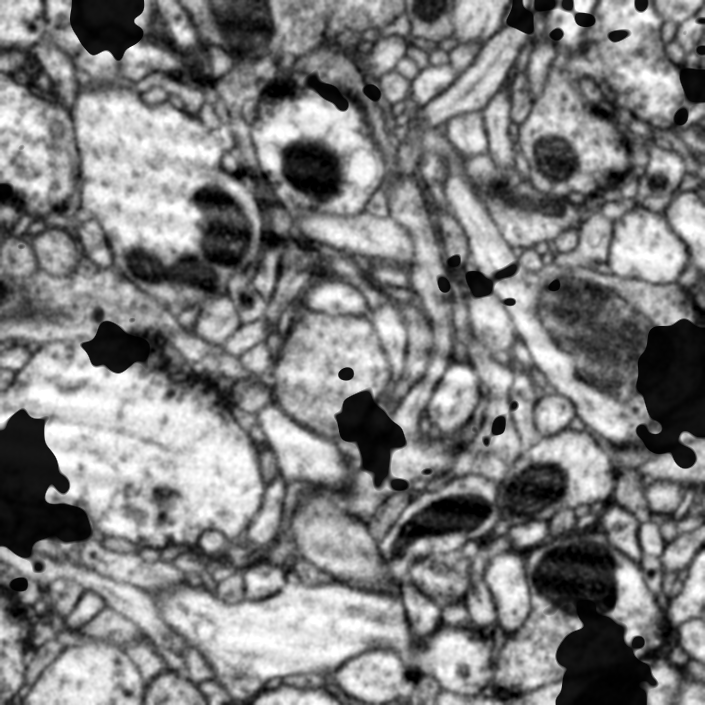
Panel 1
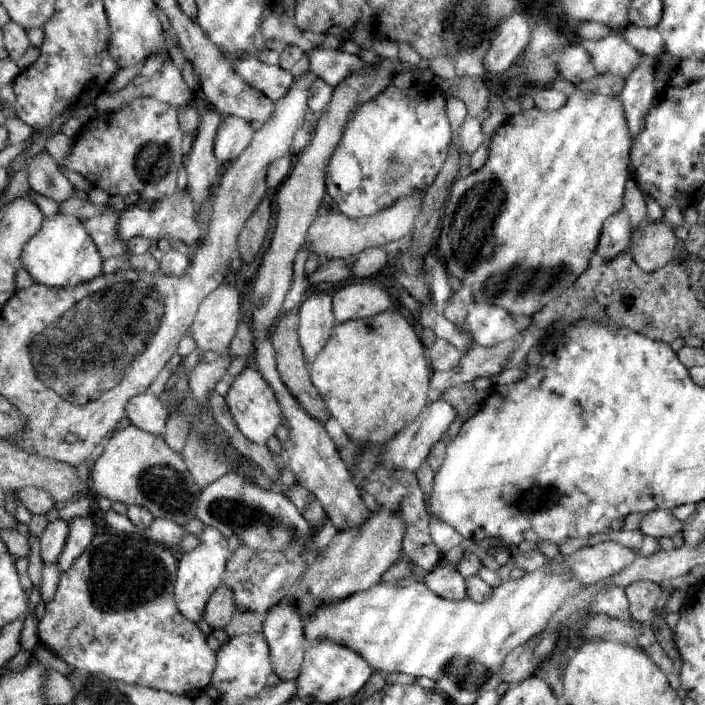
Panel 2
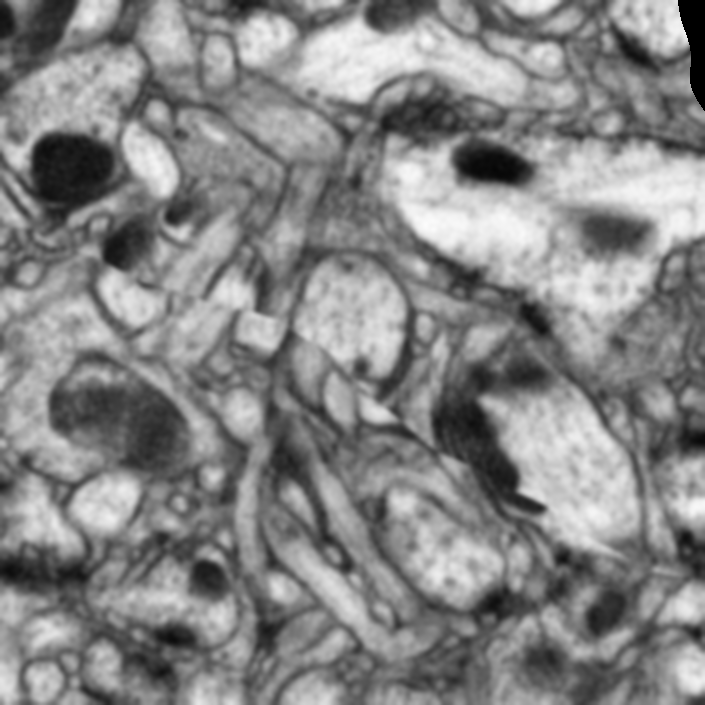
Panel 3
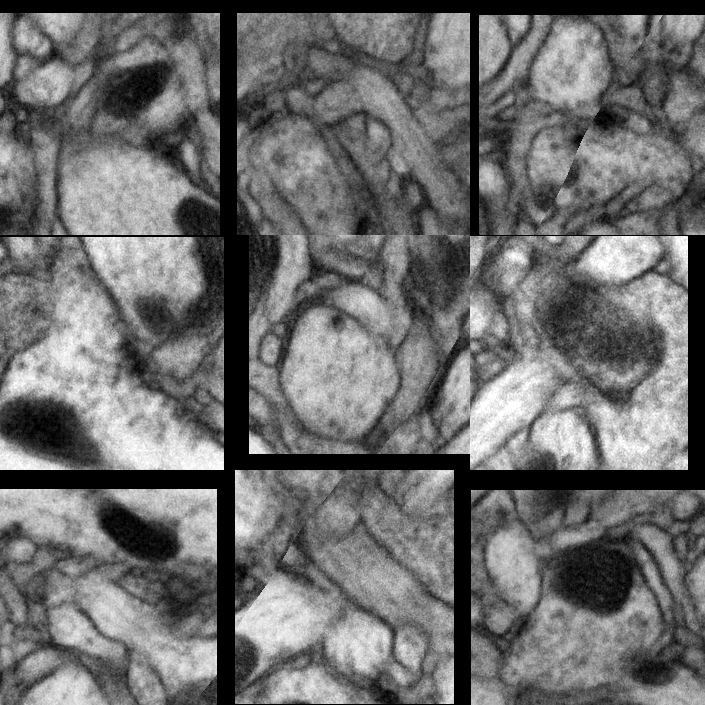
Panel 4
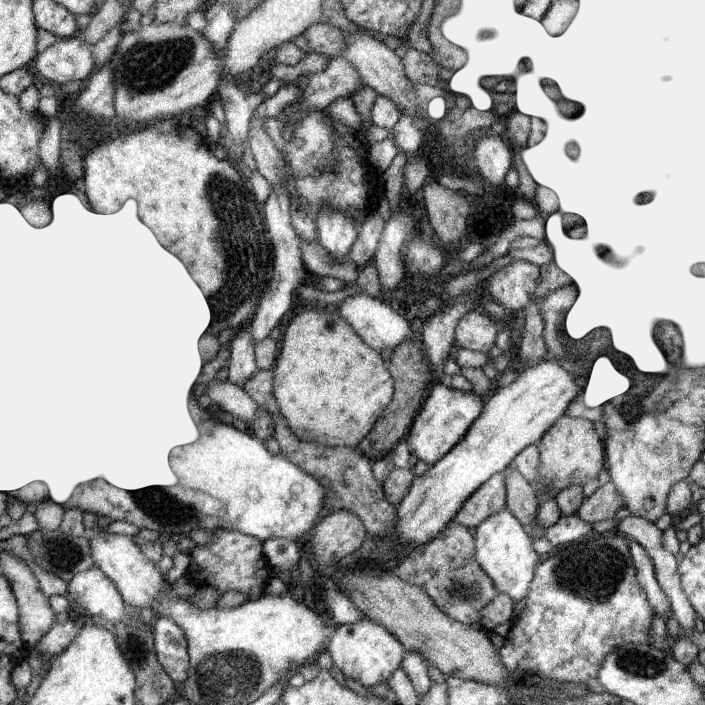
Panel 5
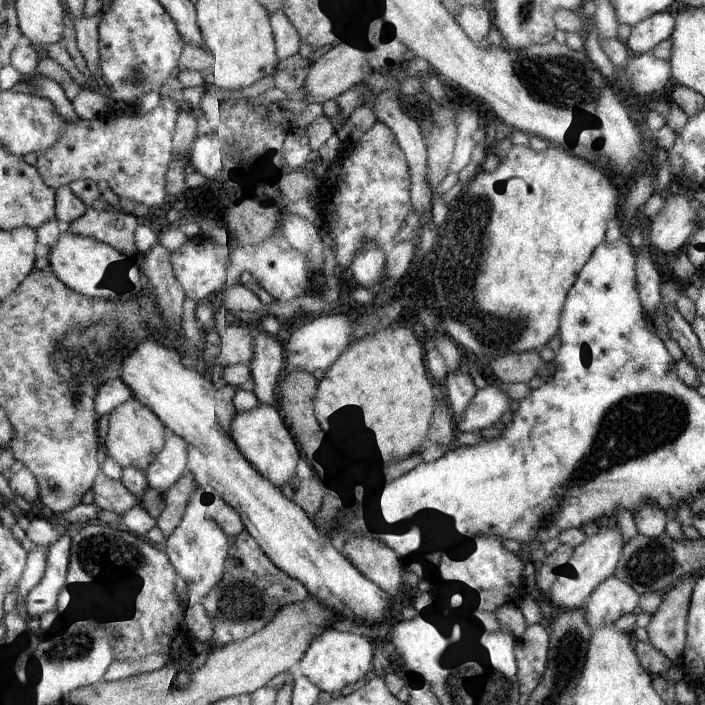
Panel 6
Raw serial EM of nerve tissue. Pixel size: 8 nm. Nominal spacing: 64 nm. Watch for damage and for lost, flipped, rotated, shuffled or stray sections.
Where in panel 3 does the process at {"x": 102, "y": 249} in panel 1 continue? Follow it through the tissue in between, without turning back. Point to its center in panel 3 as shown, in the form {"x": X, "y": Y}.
{"x": 617, "y": 414}

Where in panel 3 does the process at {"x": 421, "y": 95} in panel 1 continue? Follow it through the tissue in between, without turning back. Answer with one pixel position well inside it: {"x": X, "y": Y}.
{"x": 334, "y": 641}

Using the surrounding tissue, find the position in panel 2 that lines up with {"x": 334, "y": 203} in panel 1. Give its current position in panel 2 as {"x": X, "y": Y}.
{"x": 370, "y": 203}

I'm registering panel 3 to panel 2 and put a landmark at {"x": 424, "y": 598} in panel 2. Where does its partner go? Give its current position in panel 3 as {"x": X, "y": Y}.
{"x": 364, "y": 90}

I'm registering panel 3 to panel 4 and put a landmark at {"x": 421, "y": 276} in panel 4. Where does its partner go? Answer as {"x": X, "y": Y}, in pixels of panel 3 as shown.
{"x": 320, "y": 443}

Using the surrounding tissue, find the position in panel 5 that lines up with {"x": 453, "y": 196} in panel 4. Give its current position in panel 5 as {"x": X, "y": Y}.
{"x": 459, "y": 171}

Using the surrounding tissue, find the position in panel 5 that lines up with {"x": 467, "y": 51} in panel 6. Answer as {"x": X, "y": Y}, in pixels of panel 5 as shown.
{"x": 236, "y": 38}

